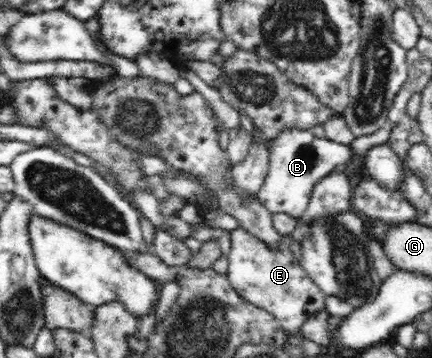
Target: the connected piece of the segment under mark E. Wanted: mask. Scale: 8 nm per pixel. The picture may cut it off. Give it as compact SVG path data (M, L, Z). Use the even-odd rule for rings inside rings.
M244 228L231 230L231 249L227 256L227 279L246 302L270 312L288 335L302 337L302 324L324 309L326 293L308 276L301 261L292 253L292 235L281 235L279 245L272 250Z

